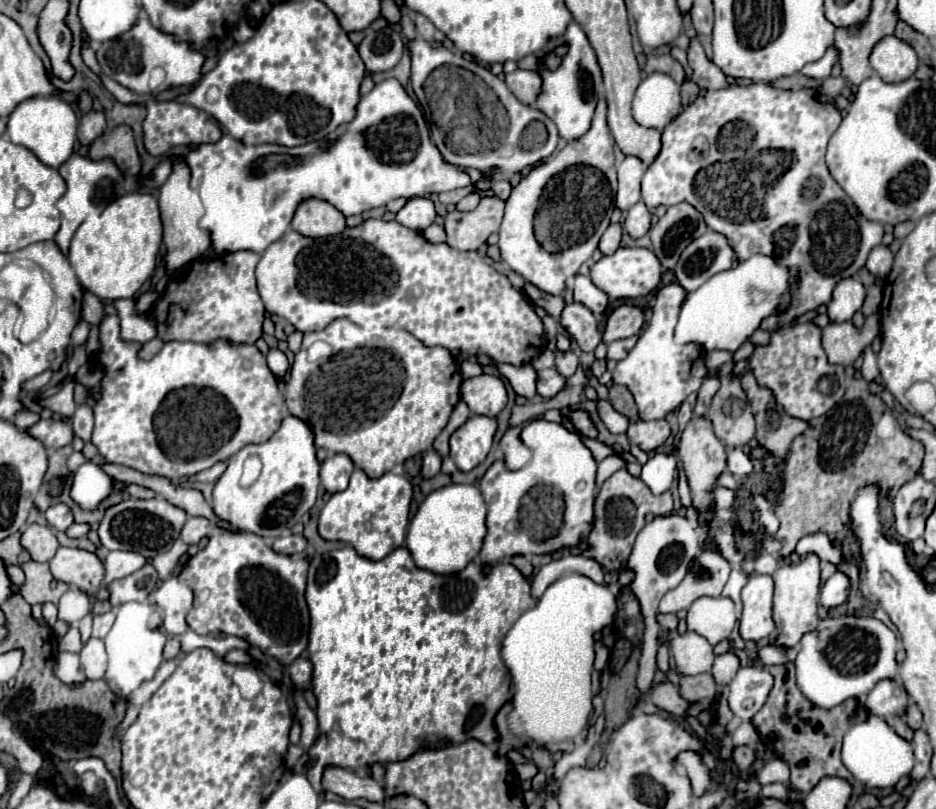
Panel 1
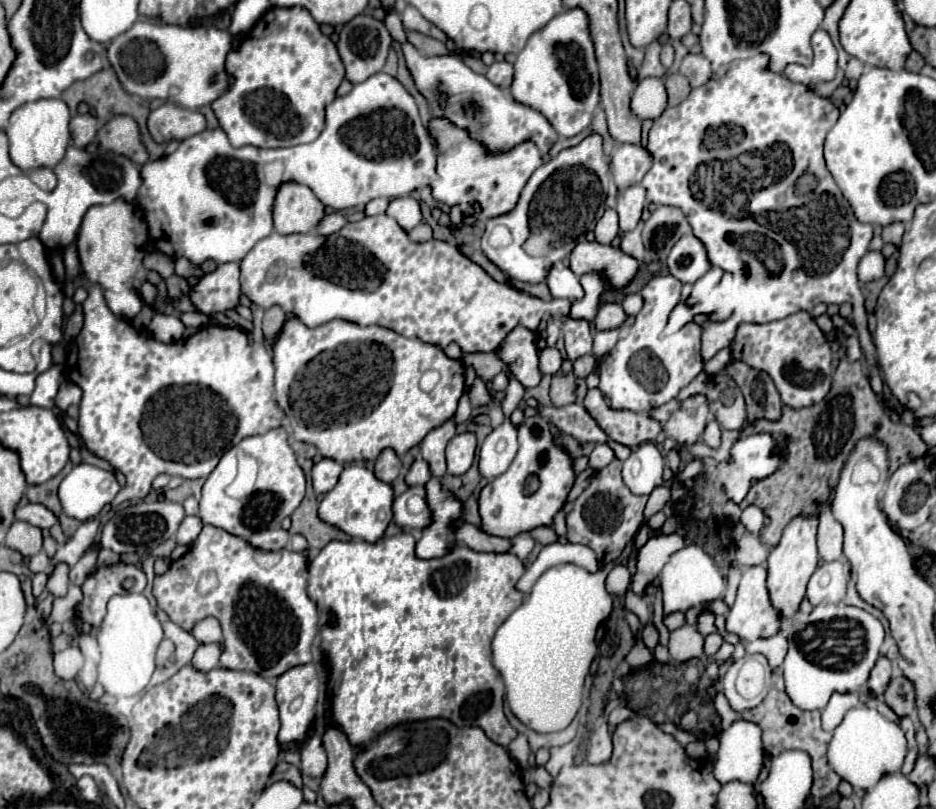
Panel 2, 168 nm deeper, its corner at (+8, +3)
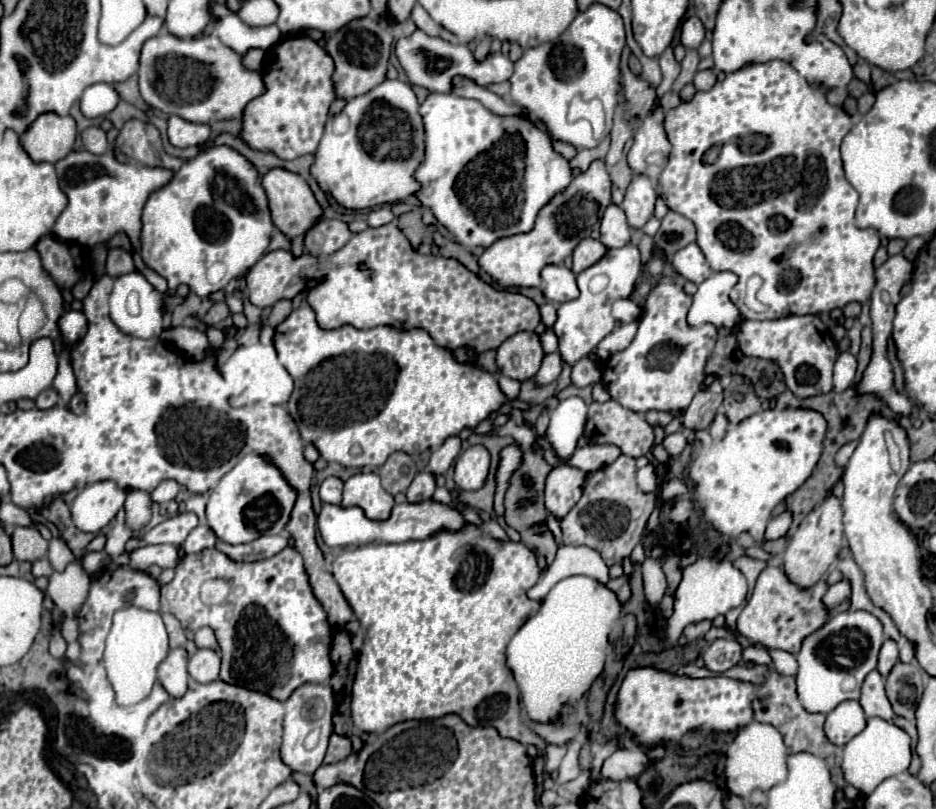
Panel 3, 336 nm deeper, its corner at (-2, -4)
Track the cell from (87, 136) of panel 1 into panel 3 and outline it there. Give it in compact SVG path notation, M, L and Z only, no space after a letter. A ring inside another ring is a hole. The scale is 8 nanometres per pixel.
M86 128L82 134L82 142L84 142L84 148L88 152L94 152L94 154L104 154L108 150L108 142L106 142L106 132L102 128Z

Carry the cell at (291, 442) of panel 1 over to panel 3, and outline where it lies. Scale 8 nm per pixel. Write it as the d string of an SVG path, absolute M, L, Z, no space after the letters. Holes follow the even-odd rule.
M248 454L244 456L214 488L206 504L208 526L216 532L222 542L244 544L260 538L262 534L280 534L290 522L290 512L296 504L298 492L286 482L280 468L270 462L268 456ZM248 486L250 494L244 494L242 488Z

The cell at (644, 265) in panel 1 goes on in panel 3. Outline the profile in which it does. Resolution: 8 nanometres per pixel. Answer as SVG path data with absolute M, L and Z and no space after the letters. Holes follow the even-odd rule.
M582 240L582 244L578 244L578 248L574 250L574 266L572 272L580 274L586 268L598 264L602 260L602 256L606 256L608 248L604 244L600 244L600 240Z

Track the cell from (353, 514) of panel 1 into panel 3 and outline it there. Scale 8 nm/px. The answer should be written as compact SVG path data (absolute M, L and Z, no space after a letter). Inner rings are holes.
M358 472L344 482L342 508L360 506L370 520L388 520L394 508L394 498L380 486L374 472Z

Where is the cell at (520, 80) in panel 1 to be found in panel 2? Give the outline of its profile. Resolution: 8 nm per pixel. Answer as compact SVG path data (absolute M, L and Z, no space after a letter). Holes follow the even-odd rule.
M494 61L494 63L488 67L486 77L488 77L494 85L498 85L498 87L510 87L510 83L512 83L512 73L514 73L514 69L512 69L510 63L506 63L506 61Z

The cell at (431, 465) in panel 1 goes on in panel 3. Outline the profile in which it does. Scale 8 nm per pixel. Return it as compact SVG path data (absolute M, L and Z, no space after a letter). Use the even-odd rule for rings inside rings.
M420 472L420 474L416 474L410 488L406 490L406 496L408 496L408 502L424 502L424 500L432 498L434 490L436 490L434 474L432 472Z

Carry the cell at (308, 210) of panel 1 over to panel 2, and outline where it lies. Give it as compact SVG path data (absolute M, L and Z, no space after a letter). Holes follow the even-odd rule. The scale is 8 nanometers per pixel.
M286 181L274 197L272 217L274 229L280 235L310 233L324 217L324 205L306 185Z

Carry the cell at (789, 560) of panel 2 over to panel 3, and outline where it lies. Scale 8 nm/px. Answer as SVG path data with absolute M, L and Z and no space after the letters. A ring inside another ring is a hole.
M828 496L818 508L814 508L798 526L796 534L786 546L784 552L784 564L782 570L790 582L794 582L800 588L810 588L818 580L824 578L828 566L836 560L838 552L842 548L842 508L840 500L834 496Z

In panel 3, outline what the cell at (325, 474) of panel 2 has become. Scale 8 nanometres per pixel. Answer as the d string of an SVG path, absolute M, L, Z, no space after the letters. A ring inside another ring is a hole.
M336 476L326 478L320 484L320 500L328 502L328 504L340 504L340 500L342 500L342 486L344 486L344 482L340 478L336 478Z

